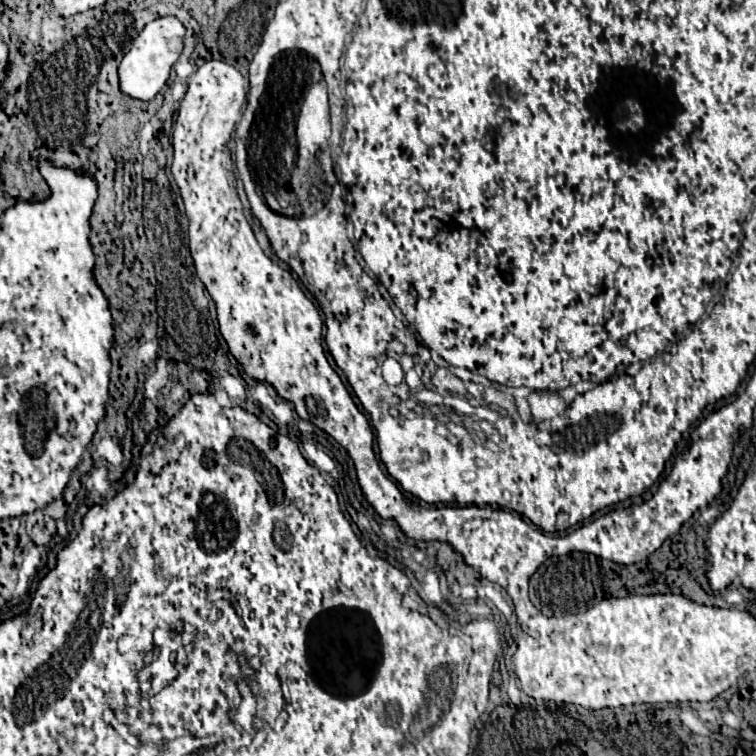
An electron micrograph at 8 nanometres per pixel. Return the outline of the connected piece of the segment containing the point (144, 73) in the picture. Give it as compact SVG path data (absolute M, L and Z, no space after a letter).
M169 15L147 23L119 65L121 91L135 99L151 101L167 83L169 71L183 51L183 41L185 41L185 25L177 17Z

